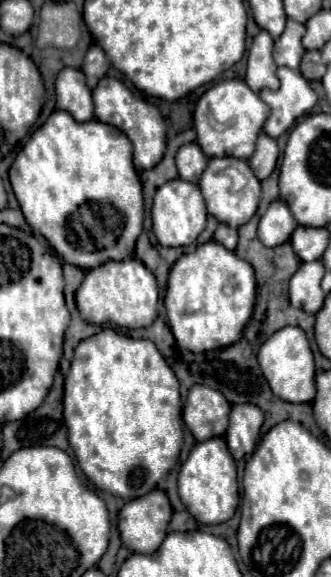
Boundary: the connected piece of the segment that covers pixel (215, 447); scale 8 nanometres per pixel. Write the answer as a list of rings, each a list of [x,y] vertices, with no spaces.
[[[212,437],[208,441],[202,441],[190,451],[178,475],[178,493],[186,509],[200,523],[218,525],[232,519],[240,501],[238,477],[236,477],[236,463],[228,453],[228,445],[222,437]]]

